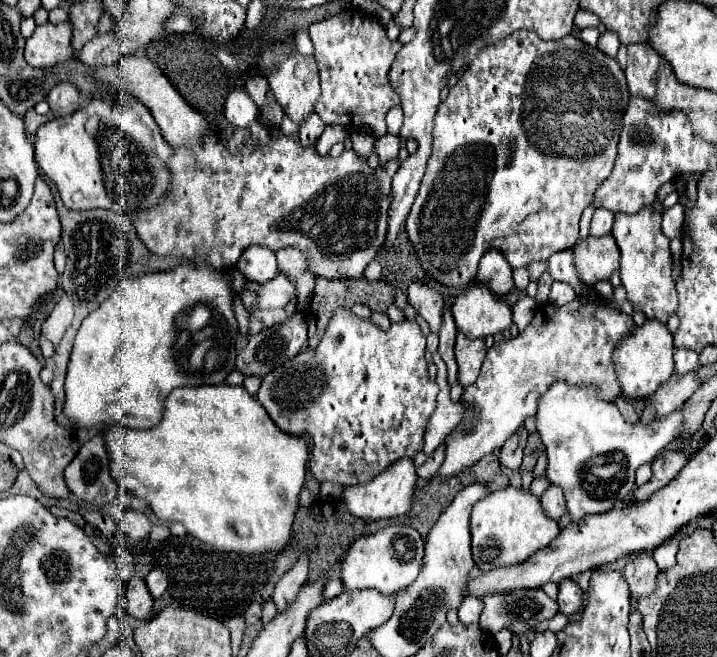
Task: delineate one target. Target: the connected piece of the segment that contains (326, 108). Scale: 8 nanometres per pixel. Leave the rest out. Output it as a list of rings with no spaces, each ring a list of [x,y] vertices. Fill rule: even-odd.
[[[345,10],[331,18],[315,22],[309,26],[309,36],[315,46],[315,60],[319,64],[319,76],[321,76],[321,96],[315,104],[315,112],[319,114],[319,118],[325,124],[339,124],[347,132],[371,132],[375,138],[385,136],[387,112],[395,106],[401,106],[401,96],[389,82],[389,70],[403,44],[399,40],[391,42],[383,26],[379,24],[379,18],[361,10],[353,10],[353,12]]]

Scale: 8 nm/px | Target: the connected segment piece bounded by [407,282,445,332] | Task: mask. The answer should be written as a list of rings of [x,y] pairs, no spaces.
[[[413,282],[407,290],[407,296],[409,296],[409,304],[415,308],[419,316],[423,316],[431,332],[437,332],[437,328],[441,326],[441,308],[445,306],[443,296],[421,282]]]

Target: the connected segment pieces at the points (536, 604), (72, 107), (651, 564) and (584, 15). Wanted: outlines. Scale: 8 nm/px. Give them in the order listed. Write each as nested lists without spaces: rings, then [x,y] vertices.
[[[541,588],[537,590],[513,590],[505,596],[485,596],[481,612],[481,628],[495,634],[503,628],[525,634],[539,622],[553,618],[559,612],[555,600],[551,600]]]
[[[57,84],[57,88],[53,88],[53,92],[49,92],[49,106],[55,118],[63,118],[63,116],[71,116],[75,110],[81,108],[81,94],[77,92],[77,88],[73,88],[73,84]]]
[[[649,552],[637,554],[623,568],[623,574],[629,580],[631,596],[633,598],[639,598],[639,596],[647,596],[649,592],[653,592],[657,572],[659,572],[659,568],[657,568],[657,564],[655,564],[655,560],[653,560],[653,556]]]
[[[579,10],[577,14],[575,14],[575,24],[579,26],[579,28],[589,28],[589,26],[599,26],[599,18],[597,16],[593,16],[593,14],[589,14],[589,12],[585,12],[585,10]]]

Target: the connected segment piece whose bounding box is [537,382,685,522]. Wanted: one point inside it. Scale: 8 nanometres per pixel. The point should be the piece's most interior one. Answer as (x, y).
(589, 445)

